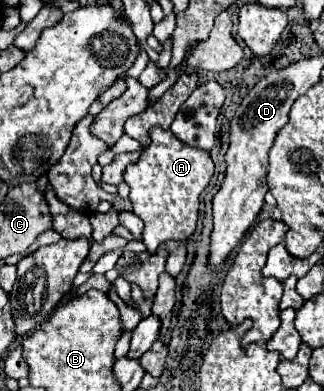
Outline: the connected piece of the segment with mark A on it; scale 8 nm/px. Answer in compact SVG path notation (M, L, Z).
M152 128L152 142L142 150L140 158L124 172L124 182L130 186L130 202L136 216L144 222L142 240L148 252L166 240L188 240L196 228L200 194L214 174L210 154L200 148L182 144L170 130Z

